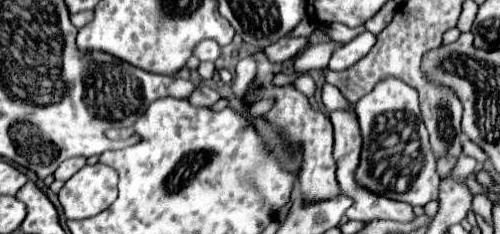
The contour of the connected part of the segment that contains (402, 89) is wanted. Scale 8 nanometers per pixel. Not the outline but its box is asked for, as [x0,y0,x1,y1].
[354,79,440,207]

